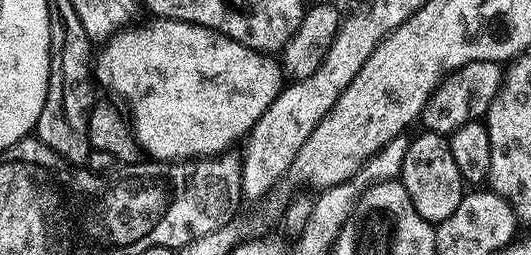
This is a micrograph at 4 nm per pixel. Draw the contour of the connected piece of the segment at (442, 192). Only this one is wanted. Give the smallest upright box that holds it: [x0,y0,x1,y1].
[398,130,466,226]

